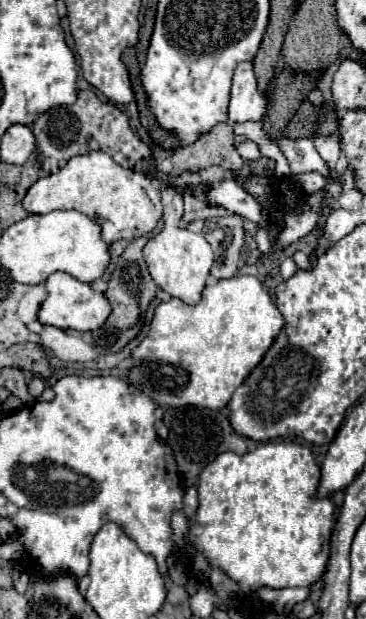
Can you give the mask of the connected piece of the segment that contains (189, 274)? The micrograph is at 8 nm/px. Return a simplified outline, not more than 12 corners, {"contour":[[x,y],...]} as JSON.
{"contour":[[166,225],[146,243],[154,283],[186,305],[200,301],[212,249]]}

